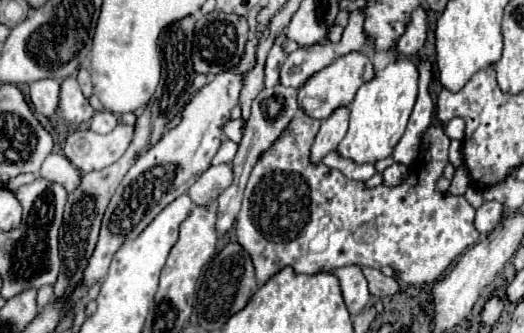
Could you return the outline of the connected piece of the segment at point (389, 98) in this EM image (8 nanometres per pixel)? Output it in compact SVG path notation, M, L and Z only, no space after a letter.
M398 58L384 70L376 72L376 78L362 84L350 104L350 128L338 144L338 154L350 158L356 164L376 164L392 156L394 146L402 138L412 108L418 96L418 68L410 58Z

